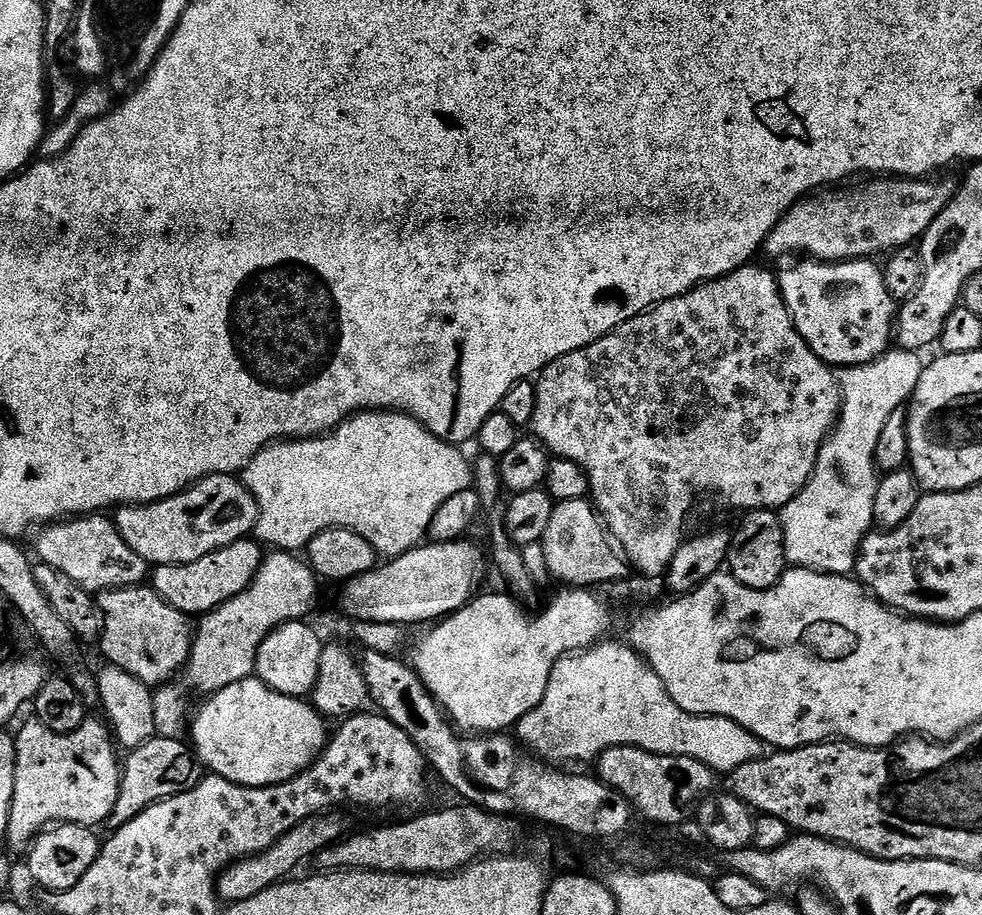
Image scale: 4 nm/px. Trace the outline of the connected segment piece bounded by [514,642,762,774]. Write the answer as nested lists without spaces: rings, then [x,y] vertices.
[[[601,642],[579,654],[564,656],[556,661],[542,702],[538,702],[538,706],[534,706],[534,710],[530,710],[530,714],[526,714],[519,724],[515,725],[514,732],[521,745],[529,744],[533,753],[541,752],[536,754],[544,758],[596,758],[605,748],[613,748],[615,744],[633,744],[647,752],[698,758],[718,774],[730,774],[746,762],[761,759],[762,742],[759,738],[751,736],[745,728],[721,716],[691,716],[689,712],[679,708],[674,698],[670,698],[658,674],[652,672],[635,648],[627,643],[608,643]]]

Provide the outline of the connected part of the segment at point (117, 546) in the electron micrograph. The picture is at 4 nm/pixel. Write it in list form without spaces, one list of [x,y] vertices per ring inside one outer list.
[[[93,514],[41,527],[35,533],[35,559],[66,574],[66,578],[78,582],[78,586],[93,594],[103,594],[113,588],[135,588],[143,585],[150,576],[149,564],[142,558],[142,554],[134,554],[134,550],[126,546],[115,523],[106,517],[104,514]]]

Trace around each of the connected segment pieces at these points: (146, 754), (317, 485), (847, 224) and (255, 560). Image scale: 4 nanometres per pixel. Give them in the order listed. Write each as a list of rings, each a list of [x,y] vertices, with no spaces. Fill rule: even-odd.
[[[156,736],[147,740],[141,748],[131,749],[127,756],[128,761],[123,761],[120,773],[118,802],[114,802],[114,810],[108,815],[106,821],[107,827],[110,826],[109,829],[112,830],[126,826],[126,822],[138,818],[138,814],[142,814],[158,802],[194,790],[206,775],[204,765],[184,740]]]
[[[391,410],[357,412],[355,416],[349,416],[346,423],[339,424],[337,428],[332,429],[330,432],[325,432],[323,436],[314,436],[310,440],[282,440],[273,442],[267,448],[262,449],[244,467],[242,473],[242,483],[248,489],[250,495],[256,499],[256,505],[258,506],[254,529],[255,539],[261,545],[267,546],[269,544],[269,549],[296,554],[301,550],[307,549],[312,539],[318,534],[325,532],[328,528],[349,528],[358,534],[362,534],[362,538],[366,538],[366,542],[370,542],[370,546],[374,546],[374,550],[381,557],[398,557],[403,552],[409,552],[410,549],[417,547],[427,537],[430,518],[434,518],[434,510],[438,510],[438,506],[442,506],[442,502],[446,502],[446,498],[450,498],[453,494],[458,494],[458,490],[466,490],[473,487],[473,465],[471,468],[468,465],[467,458],[460,452],[463,451],[457,445],[450,444],[447,440],[440,440],[433,432],[429,432],[423,428],[421,424],[417,423],[415,417]]]
[[[872,178],[861,188],[853,192],[832,194],[816,194],[805,198],[794,205],[774,226],[762,249],[763,255],[772,260],[780,260],[783,256],[792,256],[795,252],[804,252],[805,257],[817,262],[843,262],[845,260],[859,260],[861,258],[879,257],[879,252],[891,253],[893,250],[915,245],[924,231],[946,210],[948,203],[954,198],[958,187],[957,181],[936,179],[910,180],[907,178]]]
[[[245,538],[222,550],[206,554],[206,558],[198,558],[198,562],[159,565],[151,573],[150,586],[167,604],[177,608],[185,616],[203,618],[241,596],[260,575],[264,557],[261,545],[255,539]]]

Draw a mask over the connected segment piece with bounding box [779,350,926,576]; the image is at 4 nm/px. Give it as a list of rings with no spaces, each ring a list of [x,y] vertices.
[[[889,350],[877,360],[871,360],[868,364],[859,364],[856,368],[850,368],[839,373],[838,379],[840,381],[840,394],[842,397],[840,402],[840,419],[837,420],[831,436],[820,447],[816,465],[812,471],[812,476],[806,482],[806,486],[779,513],[780,525],[784,528],[784,549],[788,555],[789,565],[797,568],[813,568],[815,572],[829,572],[832,576],[847,576],[855,573],[856,558],[860,554],[860,544],[863,542],[864,537],[873,531],[874,528],[874,498],[876,497],[876,485],[878,483],[878,469],[876,466],[878,438],[882,435],[882,426],[886,426],[886,418],[890,418],[890,414],[894,414],[894,410],[904,408],[911,401],[912,392],[918,386],[920,375],[924,373],[926,367],[925,361],[922,362],[920,359],[921,357],[914,352]]]

